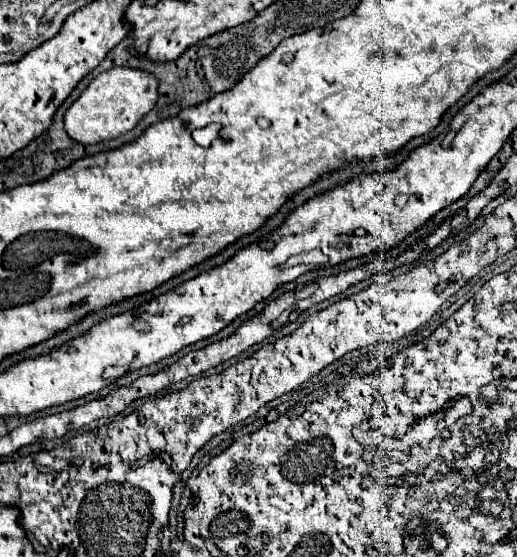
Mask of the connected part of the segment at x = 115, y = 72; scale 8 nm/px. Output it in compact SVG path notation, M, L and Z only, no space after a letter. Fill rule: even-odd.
M113 66L91 80L87 90L65 112L67 134L81 144L97 144L129 132L159 100L159 78L141 68Z

